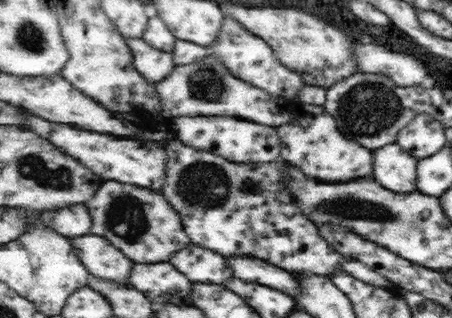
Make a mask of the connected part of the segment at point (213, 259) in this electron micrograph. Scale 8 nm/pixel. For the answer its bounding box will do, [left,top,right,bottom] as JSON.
[170,245,236,285]

